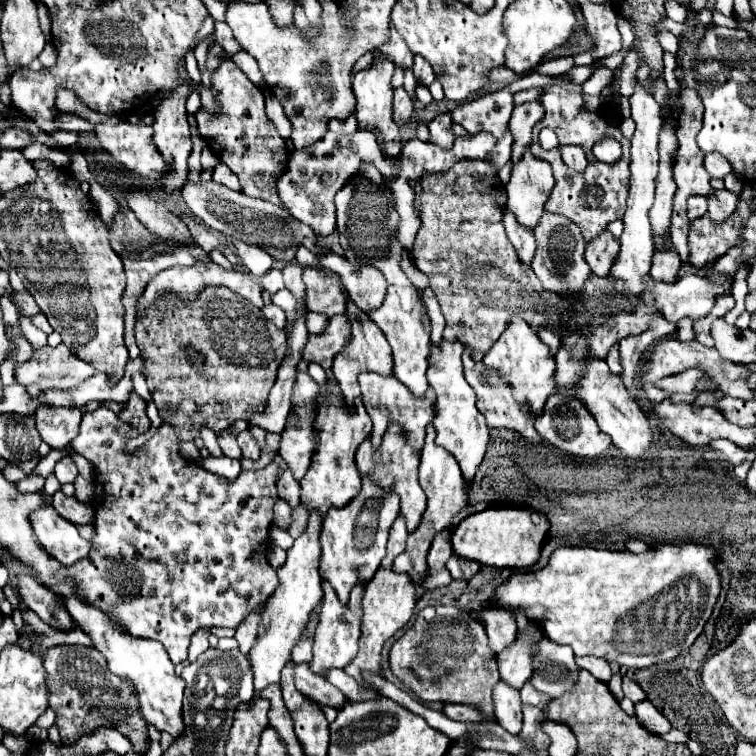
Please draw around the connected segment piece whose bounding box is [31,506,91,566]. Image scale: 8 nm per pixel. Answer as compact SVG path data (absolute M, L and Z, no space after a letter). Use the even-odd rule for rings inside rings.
M45 506L31 512L31 526L37 542L63 566L71 566L77 560L89 556L91 542L83 540L69 520L61 518L53 506Z

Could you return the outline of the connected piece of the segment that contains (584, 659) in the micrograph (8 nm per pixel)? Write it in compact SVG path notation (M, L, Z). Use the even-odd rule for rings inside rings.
M581 656L581 658L575 658L575 662L577 662L579 668L589 670L601 682L609 682L609 678L613 675L609 664L603 658L597 658L597 656Z

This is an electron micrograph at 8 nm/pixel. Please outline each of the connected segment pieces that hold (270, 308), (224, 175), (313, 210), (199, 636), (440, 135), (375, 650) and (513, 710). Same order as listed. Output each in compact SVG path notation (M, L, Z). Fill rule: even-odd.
M267 304L267 306L263 306L263 314L267 316L267 320L271 320L275 326L285 326L285 322L287 322L287 316L285 316L285 312L281 310L281 308L277 308L275 304Z
M219 162L219 164L215 166L213 180L215 180L217 184L227 186L229 190L239 190L239 180L235 178L235 174L231 174L231 170L227 170L227 166L225 166L223 162Z
M357 130L353 136L337 136L333 132L325 134L325 140L315 142L305 150L293 150L289 156L287 172L277 180L279 198L283 206L303 224L313 228L315 234L331 234L337 226L335 220L335 194L347 186L357 174L361 174L361 162L376 162L376 158L384 158L375 134Z
M199 629L192 636L188 653L190 663L195 662L202 653L209 649L208 638L210 635L211 631L209 629Z
M449 114L437 116L427 126L429 126L429 142L431 144L435 144L439 148L445 148L445 150L449 150L453 146L455 136L453 136L453 130L451 130L453 122L451 122L451 116Z
M399 516L391 528L389 534L389 544L387 544L387 556L383 558L379 570L375 572L373 580L365 586L365 596L363 596L363 624L361 624L361 640L359 640L359 654L357 658L345 668L345 672L349 676L353 676L357 680L357 684L361 688L367 690L375 690L377 688L369 682L363 680L361 672L371 672L381 676L381 648L383 644L397 632L401 630L413 616L413 608L415 608L415 586L411 582L411 578L407 574L397 574L391 570L393 560L405 550L405 542L407 542L407 528L405 528L405 520L403 516Z
M503 680L497 682L493 690L493 708L497 722L509 732L519 734L521 732L521 698L519 690L511 690Z

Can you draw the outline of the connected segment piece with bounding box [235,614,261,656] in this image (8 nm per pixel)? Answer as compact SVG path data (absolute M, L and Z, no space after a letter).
M251 614L241 626L239 626L239 632L235 634L235 638L239 640L239 650L247 656L257 638L257 626L259 626L259 616L257 614Z

